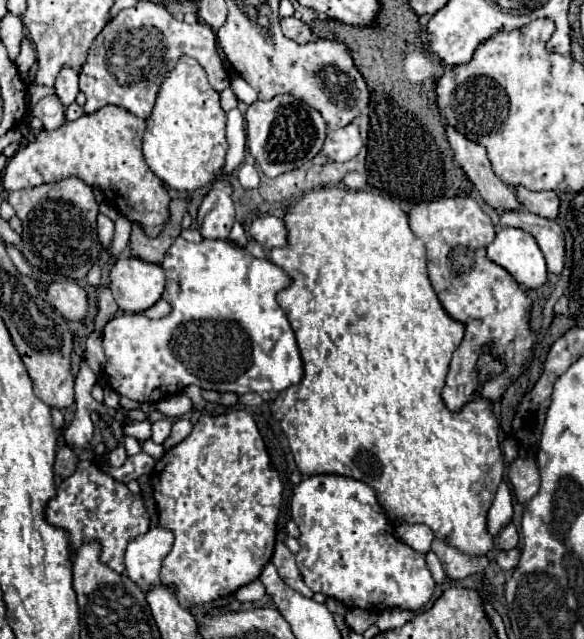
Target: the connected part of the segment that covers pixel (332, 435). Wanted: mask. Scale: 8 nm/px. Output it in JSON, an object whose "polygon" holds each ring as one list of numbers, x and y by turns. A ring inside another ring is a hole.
{"polygon":[[323,187,309,191,297,201,293,207,287,209,285,217,287,227,287,245,281,249,271,249,269,259,279,265,289,277,291,285,277,293,277,303,285,311,293,331,295,339,301,351,303,359,303,379,297,385,287,387,277,395,277,399,271,403,271,415,275,421,283,427,291,453,297,461,297,467,303,475,315,475,315,473,339,473,347,475,359,481,365,481,377,491,377,501,385,509,387,517,395,523,425,523,433,529,435,537,445,537,453,547,459,551,481,557,491,551,493,537,487,531,487,509,491,507,495,499,495,491,503,479,503,453,499,449,497,441,497,421,491,413,489,401,473,401,467,403,461,413,451,413,443,401,441,401,441,389,445,385,445,375,449,369,449,361,453,351,459,347,463,339,463,325,453,321,441,307,425,267,425,245,423,241,409,229,407,215,399,207,397,201,393,201,386,194,375,191,349,191,343,187]]}

